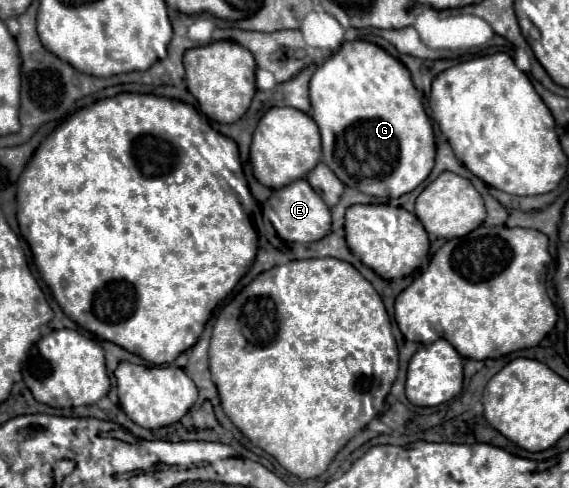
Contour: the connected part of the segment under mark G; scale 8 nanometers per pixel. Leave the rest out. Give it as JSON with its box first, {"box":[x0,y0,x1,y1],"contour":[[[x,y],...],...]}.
{"box":[309,39,435,197],"contour":[[[361,39],[345,41],[343,47],[313,73],[309,99],[311,117],[321,131],[323,163],[327,163],[347,187],[375,197],[401,197],[429,177],[435,161],[435,135],[421,93],[415,89],[407,67],[379,45]]]}

